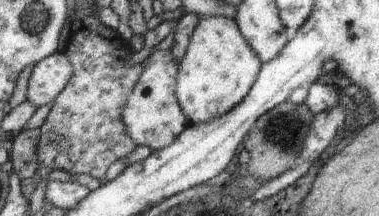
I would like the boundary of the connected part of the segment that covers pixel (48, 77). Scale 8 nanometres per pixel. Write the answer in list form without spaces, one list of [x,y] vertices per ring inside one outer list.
[[[56,51],[32,68],[26,100],[37,107],[53,104],[73,78],[73,64],[63,51]]]

